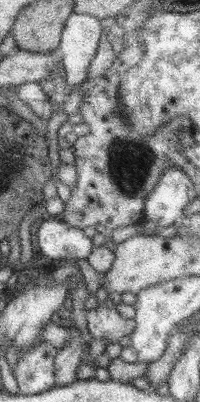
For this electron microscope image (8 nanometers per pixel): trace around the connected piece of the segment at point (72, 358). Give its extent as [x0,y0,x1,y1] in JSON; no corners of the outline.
[54,327,84,385]

